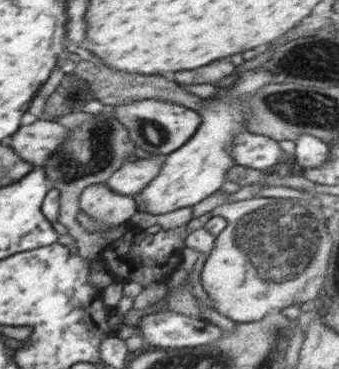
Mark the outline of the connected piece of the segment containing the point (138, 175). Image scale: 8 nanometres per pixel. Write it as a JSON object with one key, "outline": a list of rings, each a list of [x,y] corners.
{"outline":[[[152,154],[150,158],[126,161],[104,183],[116,193],[133,195],[144,189],[159,173],[167,155]]]}

